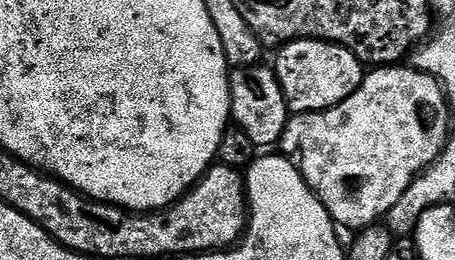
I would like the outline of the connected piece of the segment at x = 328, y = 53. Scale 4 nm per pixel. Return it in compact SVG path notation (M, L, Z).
M296 39L293 43L284 44L275 55L278 85L282 85L289 112L298 115L337 107L360 88L366 74L365 64L354 57L350 49L324 39Z

